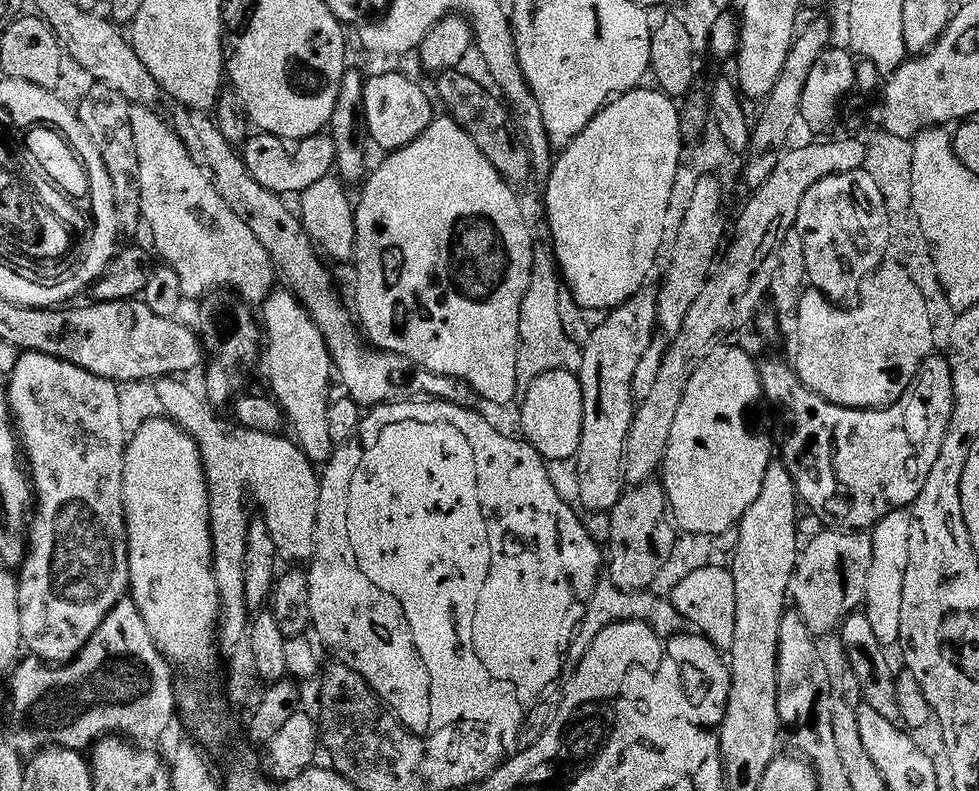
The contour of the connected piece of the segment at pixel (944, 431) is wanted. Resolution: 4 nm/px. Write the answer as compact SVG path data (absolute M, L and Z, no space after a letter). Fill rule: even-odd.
M940 360L937 364L935 362L925 364L922 375L911 391L901 396L894 404L882 408L848 408L844 404L833 404L831 400L828 400L824 403L824 412L812 412L812 424L808 424L808 428L812 428L812 440L804 440L804 460L799 460L794 465L794 479L799 499L809 500L810 503L825 508L832 516L857 516L861 520L859 523L864 526L872 526L868 524L876 524L883 516L888 518L899 513L907 504L915 505L920 496L929 491L928 483L931 482L932 475L940 464L940 451L944 448L943 440L948 436L948 423L952 420L951 404L955 396L956 392L952 389L952 372L948 369L947 362Z

